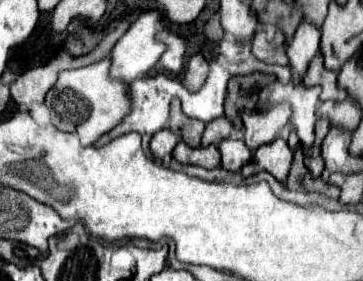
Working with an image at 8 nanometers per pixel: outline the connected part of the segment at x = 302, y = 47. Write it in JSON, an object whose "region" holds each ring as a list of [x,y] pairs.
{"region":[[[300,23],[286,49],[290,59],[292,83],[302,83],[302,75],[306,73],[310,59],[318,53],[318,45],[320,45],[320,29],[310,23]]]}

